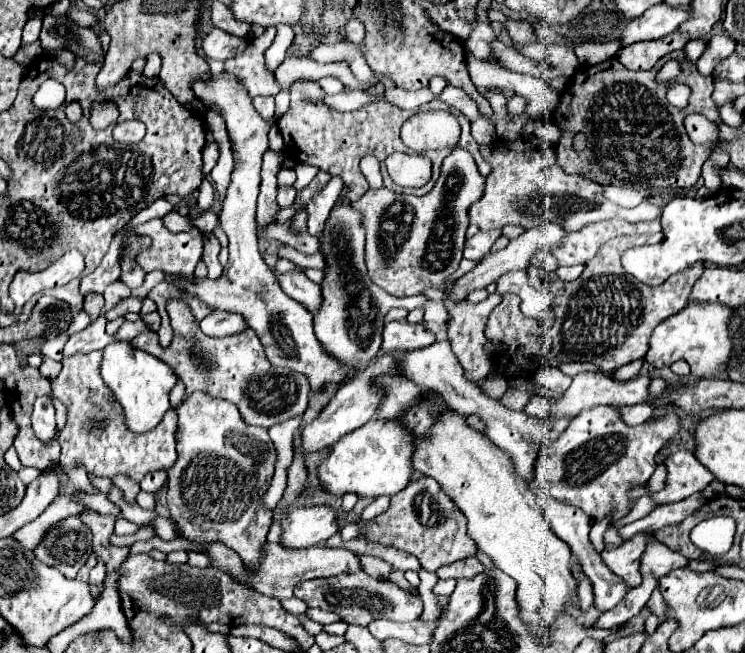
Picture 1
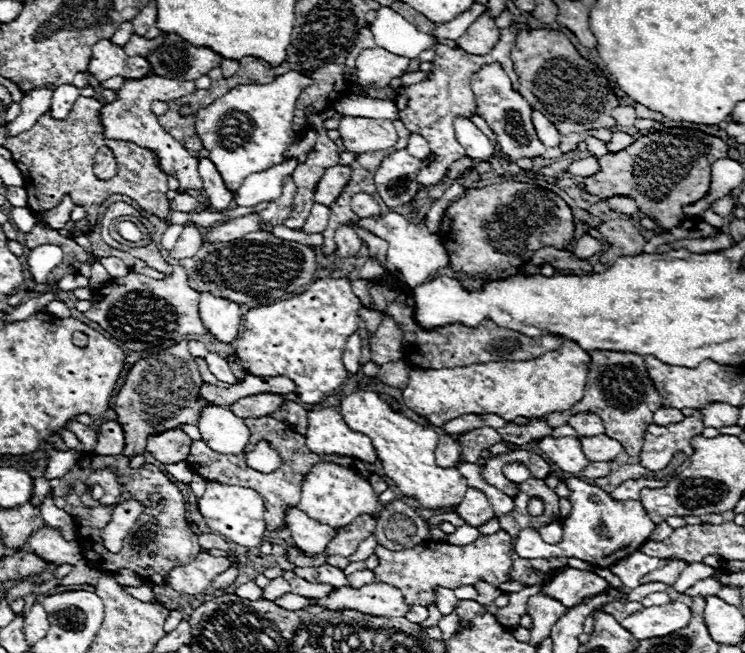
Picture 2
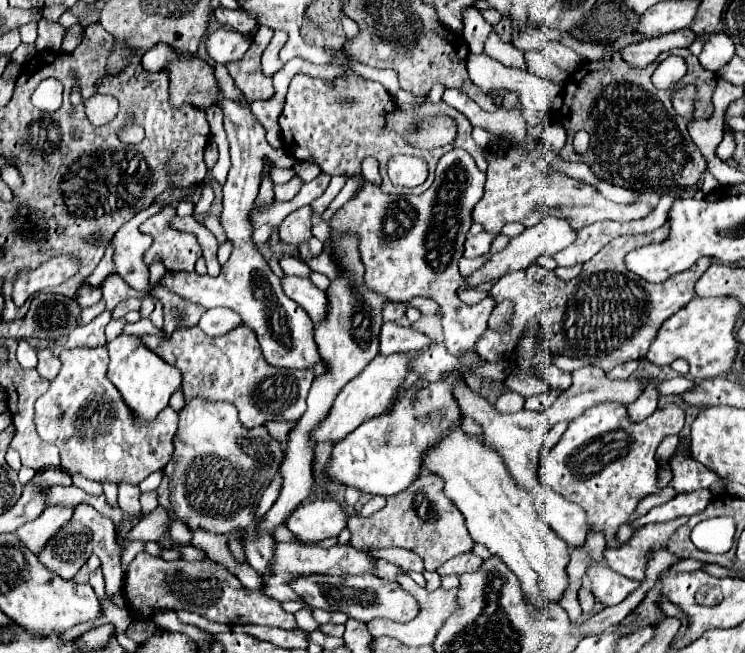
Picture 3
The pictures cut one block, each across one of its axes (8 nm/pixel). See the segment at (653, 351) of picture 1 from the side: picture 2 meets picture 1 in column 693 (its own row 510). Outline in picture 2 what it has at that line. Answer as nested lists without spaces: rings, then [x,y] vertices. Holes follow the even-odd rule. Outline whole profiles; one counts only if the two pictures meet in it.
[[[316,464],[302,484],[302,498],[298,508],[310,518],[328,526],[348,526],[360,514],[376,512],[378,494],[370,488],[370,482],[362,480],[354,468],[344,468],[338,464]]]

